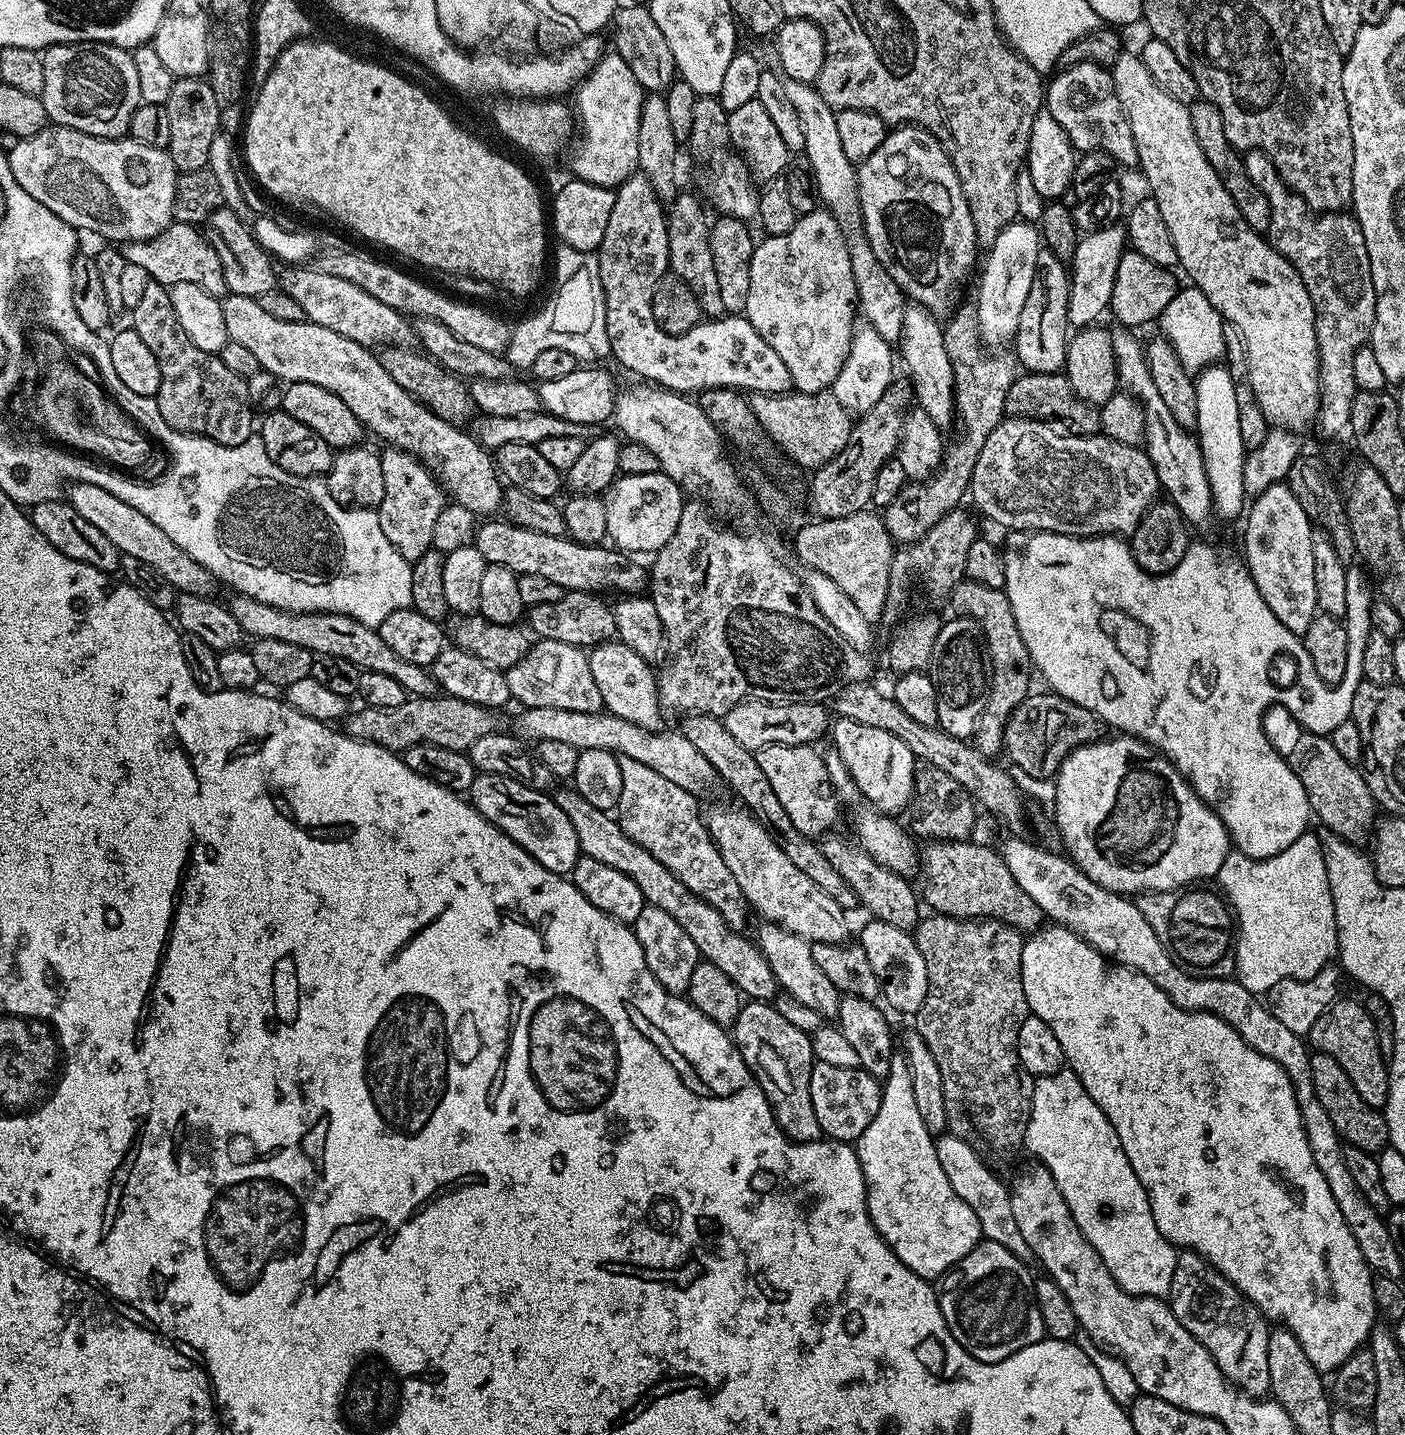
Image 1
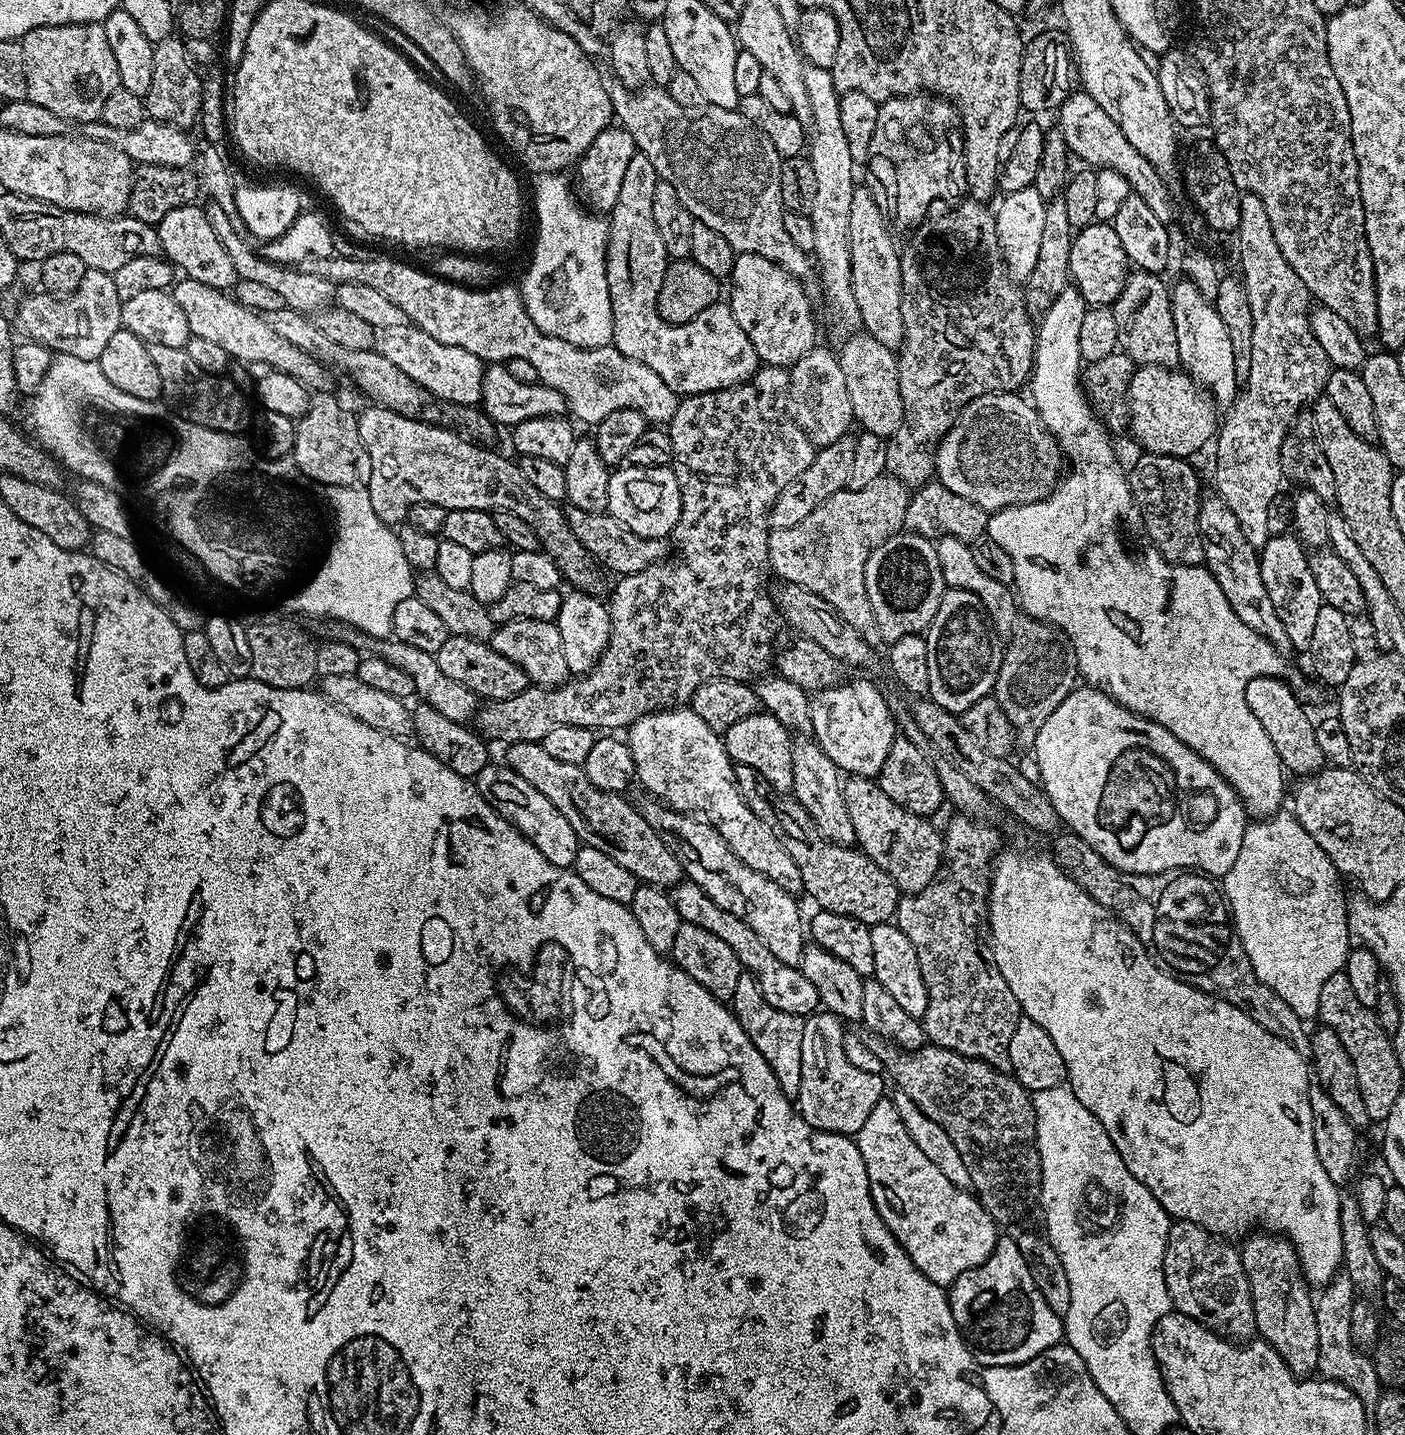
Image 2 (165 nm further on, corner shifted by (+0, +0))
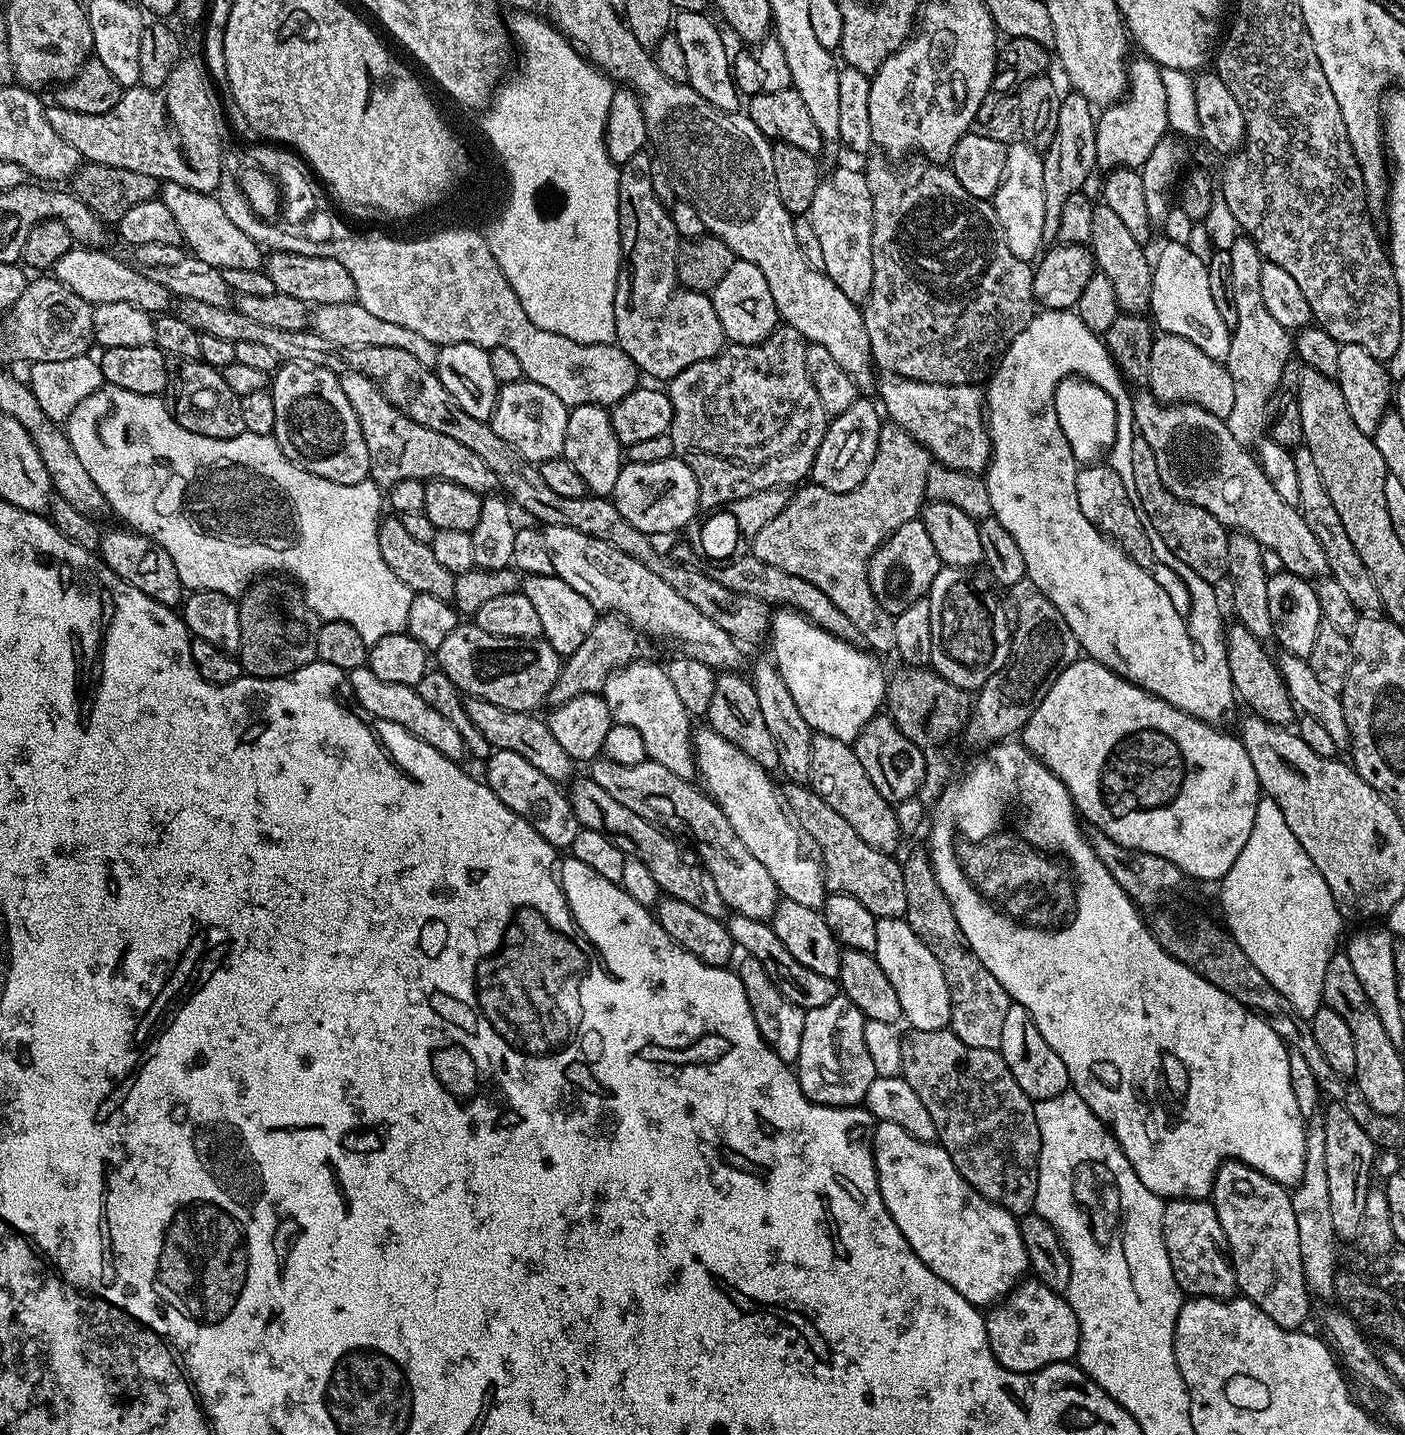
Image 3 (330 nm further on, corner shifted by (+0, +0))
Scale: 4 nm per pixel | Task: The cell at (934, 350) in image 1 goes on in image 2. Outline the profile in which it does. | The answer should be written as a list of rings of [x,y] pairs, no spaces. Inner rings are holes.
[[[857,186],[850,202],[850,278],[863,331],[882,346],[899,349],[902,326],[902,272],[898,244],[888,233],[884,209],[877,206],[867,187]]]

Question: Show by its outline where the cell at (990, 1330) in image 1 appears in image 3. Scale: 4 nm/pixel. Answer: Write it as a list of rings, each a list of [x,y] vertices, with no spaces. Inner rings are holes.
[[[1021,1279],[1020,1283],[987,1313],[984,1325],[994,1358],[1011,1372],[1036,1372],[1051,1364],[1071,1361],[1080,1348],[1080,1323],[1061,1293],[1050,1290],[1041,1280]]]

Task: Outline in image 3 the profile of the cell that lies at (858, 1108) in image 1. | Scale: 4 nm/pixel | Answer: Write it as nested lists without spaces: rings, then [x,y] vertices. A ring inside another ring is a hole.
[[[842,994],[830,998],[826,1006],[805,1011],[802,1050],[798,1050],[794,1071],[806,1098],[835,1108],[863,1105],[866,1090],[870,1090],[870,1082],[877,1076],[874,1062],[866,1051],[864,1022],[862,1010]]]

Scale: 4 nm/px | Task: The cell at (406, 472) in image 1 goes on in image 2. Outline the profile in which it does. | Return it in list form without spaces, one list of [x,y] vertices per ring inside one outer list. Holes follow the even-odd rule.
[[[368,406],[364,413],[362,411],[359,413],[358,434],[370,454],[372,463],[370,478],[366,485],[370,494],[370,506],[374,506],[374,514],[378,514],[378,518],[382,518],[384,524],[399,526],[405,523],[410,509],[422,502],[434,502],[434,506],[442,506],[449,510],[477,508],[491,513],[513,512],[518,518],[522,518],[522,522],[530,526],[530,530],[534,530],[539,547],[547,552],[550,558],[554,558],[561,577],[567,583],[569,580],[573,589],[593,594],[603,593],[604,580],[600,577],[602,569],[582,546],[582,542],[574,538],[574,530],[570,530],[564,517],[564,508],[557,501],[546,498],[546,494],[534,490],[534,485],[522,474],[515,459],[507,460],[506,457],[491,452],[488,446],[481,446],[465,438],[451,427],[437,426],[435,423],[403,416],[394,410],[379,406]]]

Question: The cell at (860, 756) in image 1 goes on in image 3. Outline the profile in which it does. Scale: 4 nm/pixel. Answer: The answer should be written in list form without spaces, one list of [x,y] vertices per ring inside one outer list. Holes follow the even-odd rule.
[[[776,610],[771,613],[771,640],[771,659],[780,672],[782,682],[786,682],[786,690],[790,690],[802,718],[806,718],[813,733],[855,741],[856,735],[878,715],[886,700],[886,675],[884,676],[879,662],[876,661],[879,659],[871,651],[830,634],[825,628],[818,627],[800,613],[791,610]]]

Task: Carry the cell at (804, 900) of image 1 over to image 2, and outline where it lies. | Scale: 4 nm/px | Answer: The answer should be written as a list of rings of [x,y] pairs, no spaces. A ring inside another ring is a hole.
[[[691,707],[665,708],[659,712],[647,712],[646,715],[639,716],[627,729],[626,743],[634,758],[636,779],[656,795],[653,797],[662,798],[667,807],[677,812],[705,820],[714,830],[718,830],[718,834],[722,834],[730,850],[734,850],[734,854],[738,854],[738,858],[742,858],[742,862],[746,862],[750,870],[766,874],[774,882],[778,882],[782,890],[793,894],[801,891],[800,875],[798,866],[794,866],[794,858],[786,854],[782,842],[778,842],[778,838],[770,834],[770,826],[766,826],[766,822],[762,822],[762,818],[758,818],[754,810],[750,810],[750,806],[746,806],[746,802],[740,797],[736,770],[724,748],[723,739],[717,732],[710,730],[710,726],[706,726],[706,722],[702,722],[702,718],[698,718],[698,714],[694,714]]]

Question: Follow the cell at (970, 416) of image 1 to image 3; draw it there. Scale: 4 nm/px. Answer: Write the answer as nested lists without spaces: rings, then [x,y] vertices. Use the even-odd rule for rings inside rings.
[[[872,160],[866,167],[864,177],[872,195],[872,261],[874,262],[874,282],[868,299],[862,305],[866,334],[872,350],[875,365],[885,373],[903,376],[906,380],[917,380],[927,384],[970,384],[980,382],[993,371],[994,365],[1004,355],[1004,351],[1014,342],[1014,338],[1034,319],[1038,311],[1038,301],[1032,292],[1033,265],[1018,258],[1010,246],[1006,246],[1004,232],[1000,229],[996,206],[992,200],[974,198],[966,191],[966,186],[958,182],[951,167],[940,162],[919,162],[905,168],[891,168],[889,161]]]

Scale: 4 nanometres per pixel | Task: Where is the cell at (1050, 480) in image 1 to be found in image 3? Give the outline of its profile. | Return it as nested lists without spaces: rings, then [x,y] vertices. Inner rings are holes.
[[[891,374],[881,375],[879,377],[878,388],[880,384],[880,400],[883,411],[886,413],[887,419],[893,424],[899,424],[921,444],[922,447],[927,448],[932,454],[932,459],[937,464],[944,464],[948,468],[954,470],[962,470],[963,472],[974,472],[977,474],[983,473],[987,469],[989,460],[992,459],[992,438],[988,434],[988,426],[986,423],[986,396],[983,391],[980,392],[975,383],[970,384],[927,384],[926,382],[918,382],[917,380],[906,380],[903,376],[893,376]]]

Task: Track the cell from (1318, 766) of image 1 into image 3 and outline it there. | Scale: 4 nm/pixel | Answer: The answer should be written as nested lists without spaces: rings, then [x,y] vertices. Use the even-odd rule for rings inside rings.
[[[1232,622],[1227,625],[1226,635],[1226,654],[1228,655],[1228,665],[1230,666],[1230,678],[1232,679],[1233,689],[1241,701],[1245,700],[1249,704],[1251,711],[1255,715],[1261,716],[1263,720],[1269,720],[1272,724],[1288,726],[1297,719],[1298,712],[1294,707],[1290,694],[1284,685],[1284,679],[1280,677],[1280,670],[1277,663],[1268,657],[1265,643],[1258,638],[1254,638],[1254,634],[1250,634],[1250,630],[1246,630],[1246,626],[1239,622]]]

